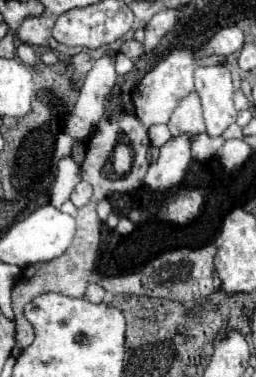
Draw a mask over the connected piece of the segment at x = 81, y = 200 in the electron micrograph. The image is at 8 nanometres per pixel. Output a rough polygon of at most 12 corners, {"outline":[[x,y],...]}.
{"outline":[[79,182],[71,192],[77,208],[85,206],[93,194],[91,184]]}

